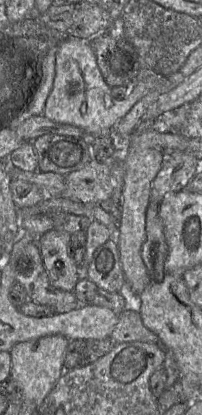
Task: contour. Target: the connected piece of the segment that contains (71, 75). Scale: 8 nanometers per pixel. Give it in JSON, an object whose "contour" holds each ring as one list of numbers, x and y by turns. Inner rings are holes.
{"contour":[[74,36,63,37,57,46,54,84,43,115,55,122,80,127,87,133,101,133,111,129,140,99,156,91,157,79,161,76,149,68,142,68,128,95,118,99,101,74,90,42]]}

